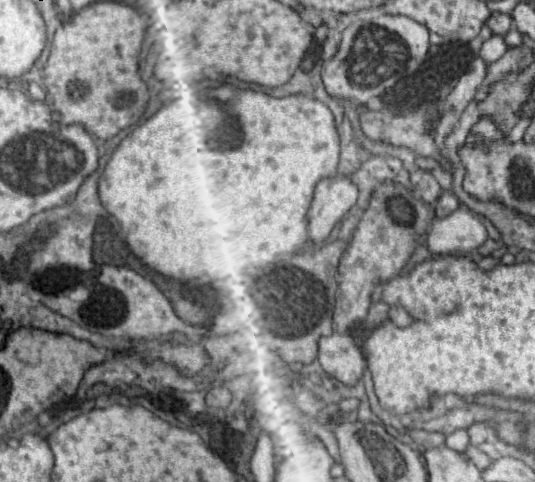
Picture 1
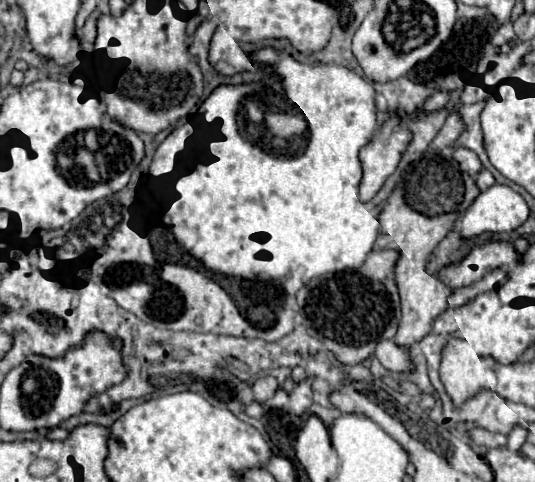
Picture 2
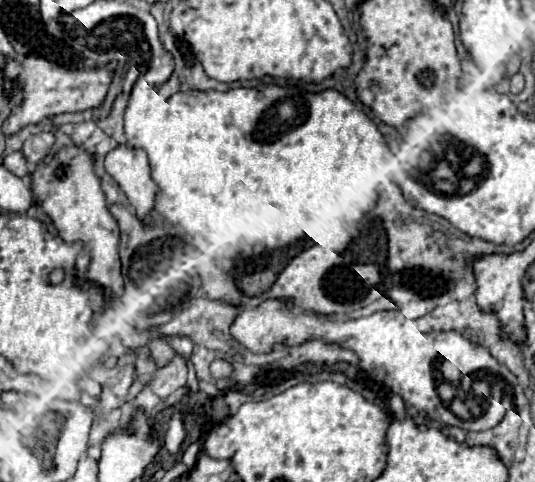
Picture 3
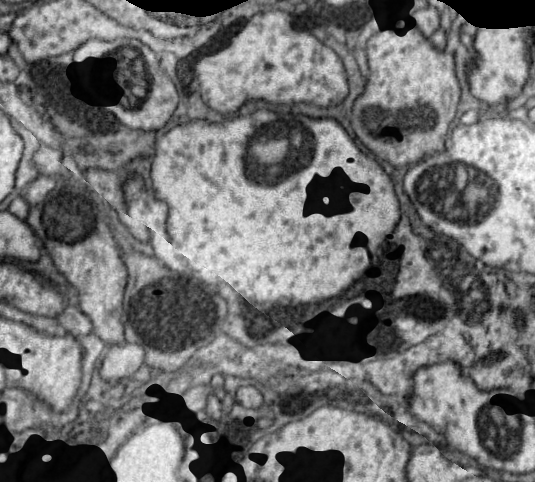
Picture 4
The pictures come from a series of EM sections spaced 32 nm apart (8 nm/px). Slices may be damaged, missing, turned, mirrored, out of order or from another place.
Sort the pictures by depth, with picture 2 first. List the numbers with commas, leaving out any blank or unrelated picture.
2, 4, 1, 3

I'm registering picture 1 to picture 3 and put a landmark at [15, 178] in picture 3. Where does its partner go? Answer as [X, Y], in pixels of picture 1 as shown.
[445, 218]

